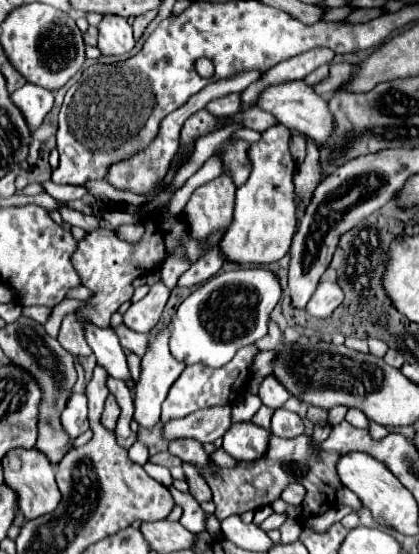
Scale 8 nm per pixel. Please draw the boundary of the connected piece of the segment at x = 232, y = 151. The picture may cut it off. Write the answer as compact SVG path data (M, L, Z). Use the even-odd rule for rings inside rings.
M227 139L215 151L215 155L219 155L223 161L223 173L231 175L235 187L241 187L251 173L251 163L249 163L247 151L249 151L249 143L243 139L237 139L237 141Z

